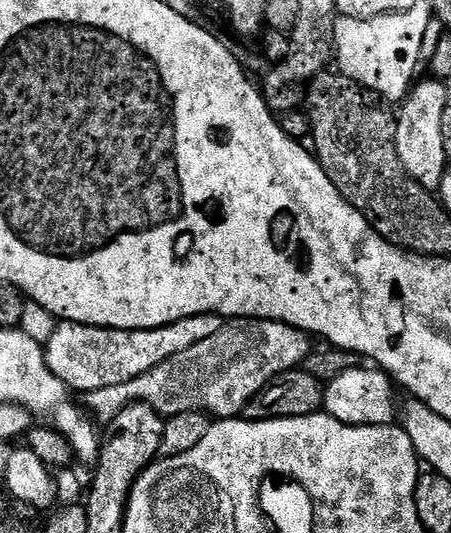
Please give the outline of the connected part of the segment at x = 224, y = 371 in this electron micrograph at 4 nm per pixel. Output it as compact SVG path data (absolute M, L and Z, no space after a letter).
M243 319L223 322L222 328L212 337L192 345L192 349L184 349L184 353L176 353L176 357L168 357L168 361L160 361L148 373L140 377L132 377L132 381L124 381L124 385L108 385L108 389L96 389L85 396L84 407L99 424L109 425L129 403L147 403L156 409L163 417L188 413L189 411L204 411L215 420L233 419L241 416L246 410L248 401L260 393L276 377L286 371L301 368L312 350L311 336L305 331L299 331L288 323L278 323L274 319Z

